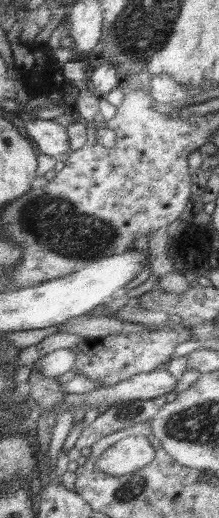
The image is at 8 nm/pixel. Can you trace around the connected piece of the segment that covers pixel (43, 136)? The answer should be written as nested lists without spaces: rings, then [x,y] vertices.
[[[26,119],[24,127],[27,134],[36,142],[39,151],[44,154],[59,158],[71,149],[66,120]]]

